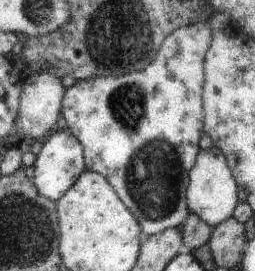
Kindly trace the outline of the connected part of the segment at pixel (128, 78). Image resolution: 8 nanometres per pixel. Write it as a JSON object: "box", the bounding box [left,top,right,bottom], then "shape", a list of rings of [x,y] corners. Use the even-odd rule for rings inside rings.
{"box":[63,21,214,236],"shape":[[[198,21],[197,23],[180,27],[174,33],[163,41],[159,48],[158,56],[143,71],[126,73],[118,76],[99,76],[91,79],[77,81],[71,87],[68,87],[67,94],[63,100],[64,118],[63,126],[66,130],[75,135],[84,146],[84,158],[86,158],[86,171],[94,171],[101,174],[110,183],[110,186],[116,191],[116,194],[122,200],[122,204],[130,210],[132,216],[138,221],[142,232],[146,236],[152,236],[156,233],[162,233],[163,230],[171,228],[180,228],[184,218],[188,216],[186,208],[186,188],[188,188],[188,172],[198,160],[198,140],[202,138],[202,84],[206,84],[206,72],[202,72],[202,62],[206,62],[207,50],[214,40],[214,29],[212,21]]]}

